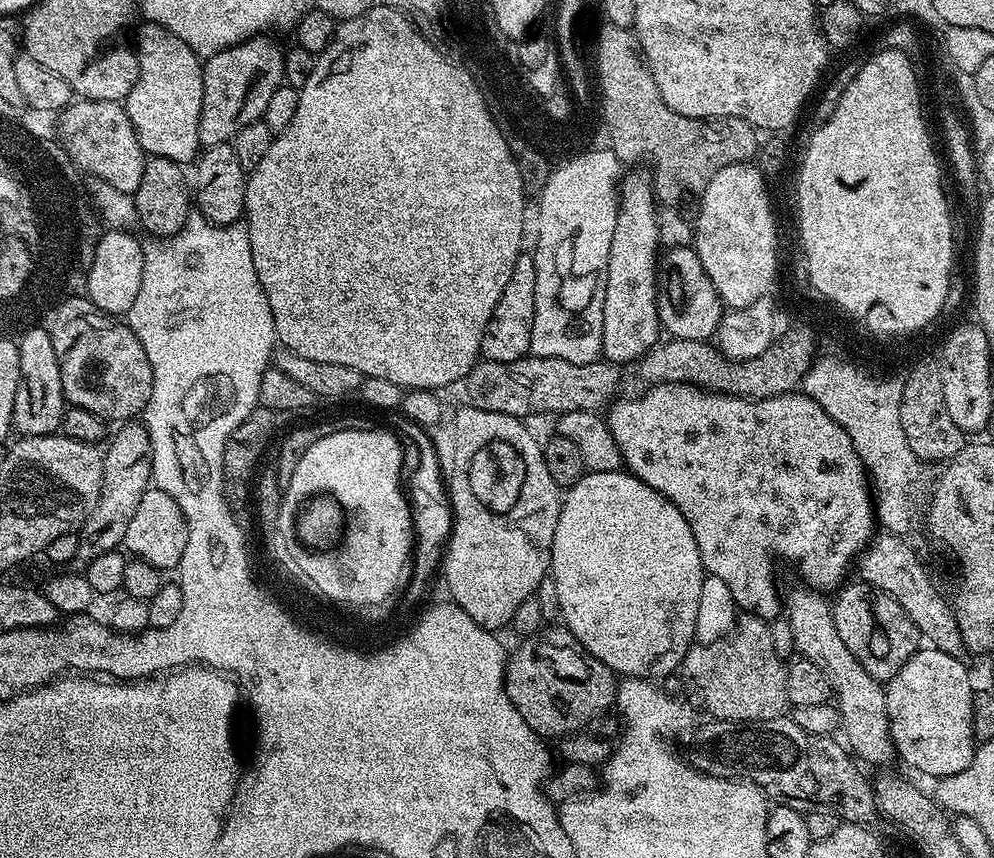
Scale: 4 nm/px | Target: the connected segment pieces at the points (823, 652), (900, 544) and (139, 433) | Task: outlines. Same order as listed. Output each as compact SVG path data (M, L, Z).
M811 586L796 588L786 596L786 616L788 628L792 631L792 640L801 657L814 666L822 666L830 686L834 703L840 709L842 736L848 739L847 747L857 757L869 760L872 764L888 764L897 759L896 748L892 745L892 735L888 729L888 697L881 681L862 670L862 662L850 654L846 642L838 635L838 626L834 626L832 606L823 591Z
M881 534L873 539L872 543L860 553L858 565L860 564L859 579L866 584L873 584L880 588L914 622L914 626L920 631L921 637L931 647L936 648L942 654L960 658L965 655L966 649L962 642L962 632L958 630L956 614L951 603L944 601L944 596L932 585L932 580L928 577L928 572L924 569L924 564L920 561L920 556L907 544L903 535Z
M128 422L120 428L107 441L108 448L104 452L104 469L102 470L102 490L98 498L98 506L86 518L86 522L79 528L80 534L80 554L79 559L87 562L98 558L98 554L115 552L121 547L126 538L126 529L130 527L130 518L134 518L134 513L138 510L138 502L142 502L142 494L153 483L152 478L152 443L148 437L148 432L144 429L143 423Z

